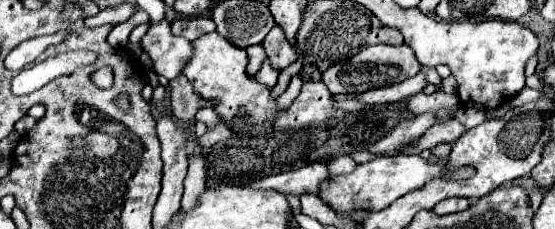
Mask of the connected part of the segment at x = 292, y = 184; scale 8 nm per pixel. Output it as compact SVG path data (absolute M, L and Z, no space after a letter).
M316 162L316 164L308 164L302 166L298 170L290 170L284 174L276 174L276 176L268 176L262 178L258 182L252 182L252 188L266 188L266 190L278 190L278 192L286 192L286 194L320 194L320 186L322 182L330 178L330 172L326 168L326 164Z

